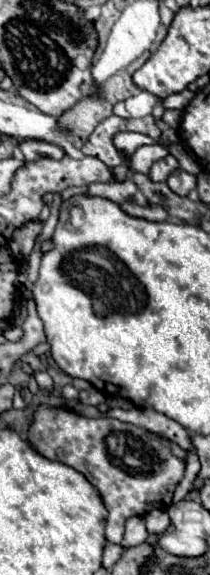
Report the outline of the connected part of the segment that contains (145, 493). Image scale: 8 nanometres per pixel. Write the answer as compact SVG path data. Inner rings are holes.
M38 407L34 413L34 419L28 429L28 443L44 457L64 463L76 471L80 471L100 493L106 509L108 509L108 519L106 519L106 541L110 543L120 543L124 535L124 521L132 515L146 515L150 509L166 509L170 505L170 497L176 489L176 485L184 479L186 471L186 457L188 453L176 445L170 439L160 441L152 431L140 429L132 423L122 423L112 417L98 417L98 419L88 419L82 417L74 411L66 409L56 409L56 407ZM116 431L128 431L128 433L140 433L140 439L146 443L148 449L158 451L160 457L160 469L150 475L126 475L118 465L112 465L112 459L108 457L106 449L106 437L110 437ZM128 479L146 479L146 481L128 481Z

